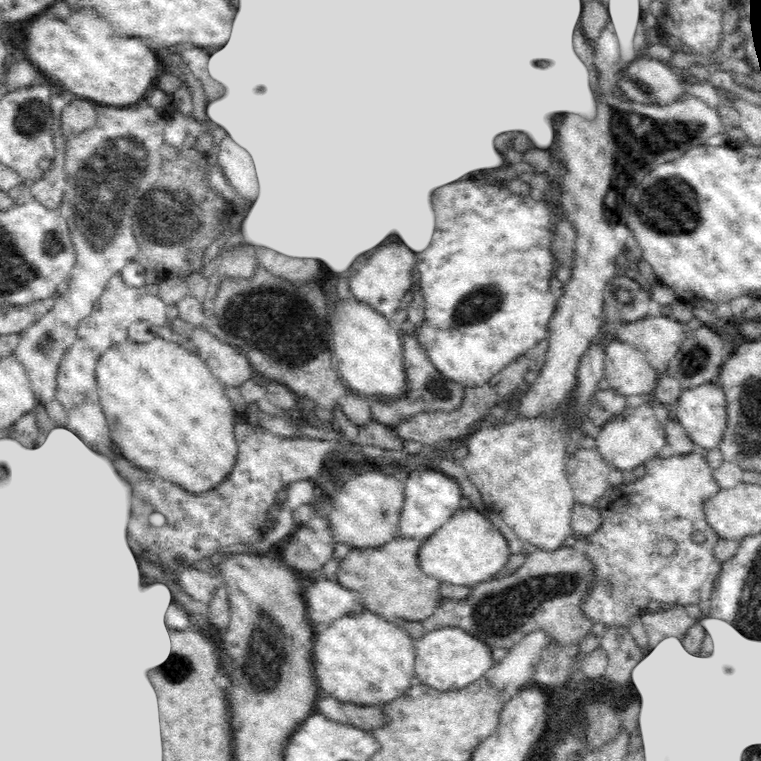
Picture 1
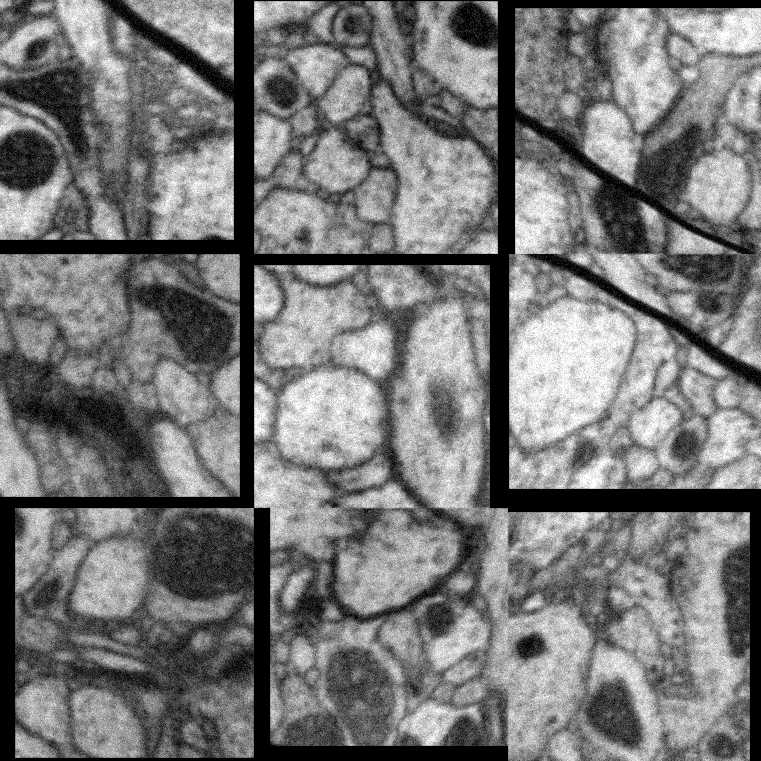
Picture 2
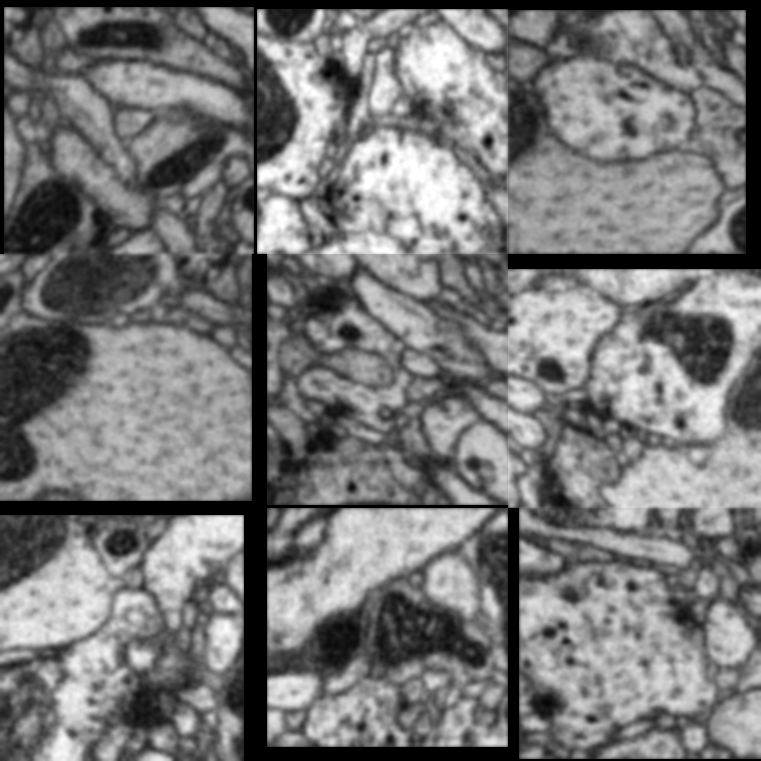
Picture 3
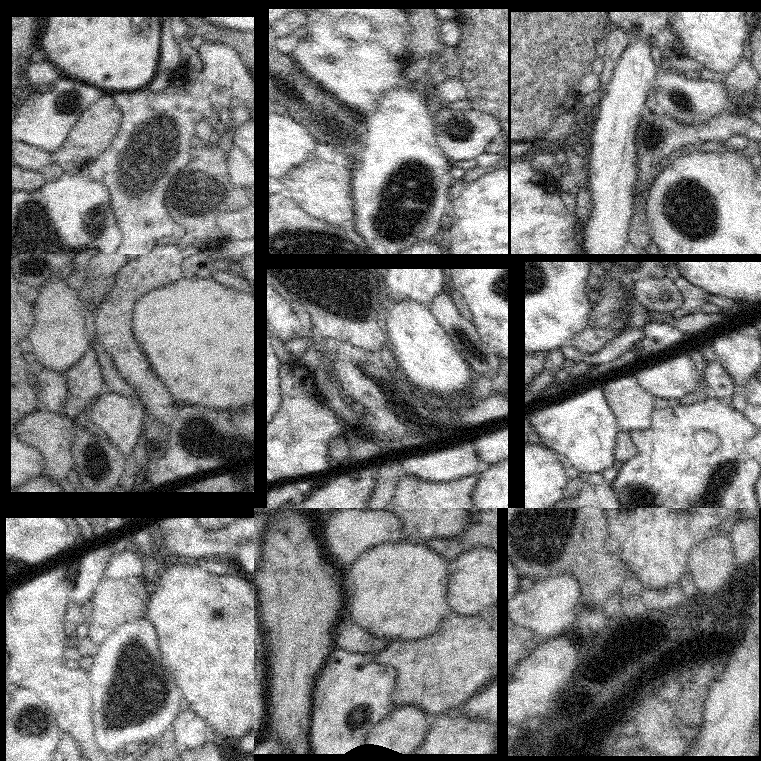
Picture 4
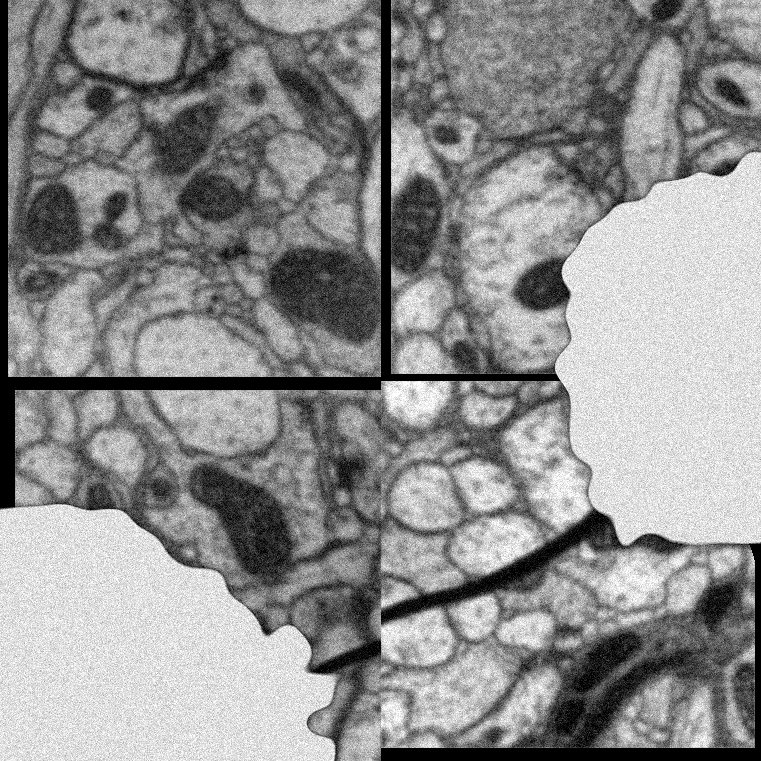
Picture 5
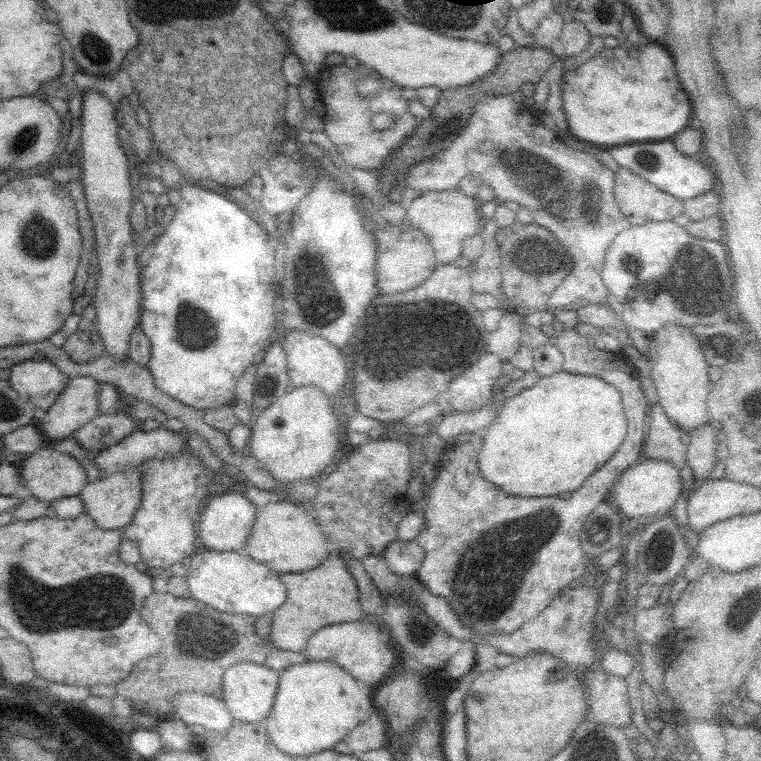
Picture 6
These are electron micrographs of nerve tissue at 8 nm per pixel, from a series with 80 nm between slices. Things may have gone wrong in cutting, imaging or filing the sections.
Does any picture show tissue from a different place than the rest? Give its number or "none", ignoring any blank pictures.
3

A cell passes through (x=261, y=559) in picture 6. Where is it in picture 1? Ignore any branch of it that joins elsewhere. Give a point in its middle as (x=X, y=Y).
(x=367, y=516)

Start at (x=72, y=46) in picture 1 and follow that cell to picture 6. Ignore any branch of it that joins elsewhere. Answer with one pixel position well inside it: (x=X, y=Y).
(x=627, y=97)

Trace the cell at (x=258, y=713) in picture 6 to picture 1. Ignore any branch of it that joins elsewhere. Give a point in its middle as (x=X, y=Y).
(x=446, y=659)

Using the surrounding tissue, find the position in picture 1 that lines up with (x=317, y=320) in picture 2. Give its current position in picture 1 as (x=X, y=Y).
(x=378, y=578)

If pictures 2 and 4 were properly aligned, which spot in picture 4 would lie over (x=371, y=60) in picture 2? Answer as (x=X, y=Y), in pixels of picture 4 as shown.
(x=644, y=321)

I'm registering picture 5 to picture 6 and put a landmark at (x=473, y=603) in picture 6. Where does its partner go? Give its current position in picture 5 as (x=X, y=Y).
(x=271, y=566)

